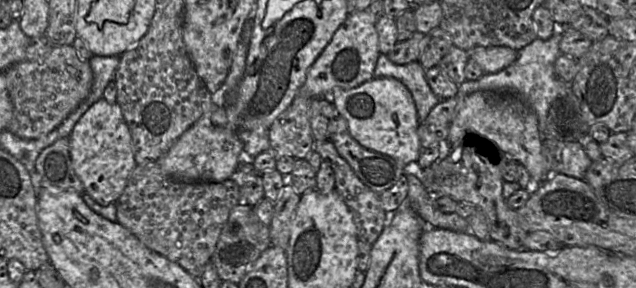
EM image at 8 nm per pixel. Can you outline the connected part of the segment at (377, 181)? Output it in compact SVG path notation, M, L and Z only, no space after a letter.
M341 115L331 119L328 126L328 139L333 143L339 155L349 164L360 181L375 193L391 188L403 175L403 166L392 157L361 146L350 134L348 124Z

